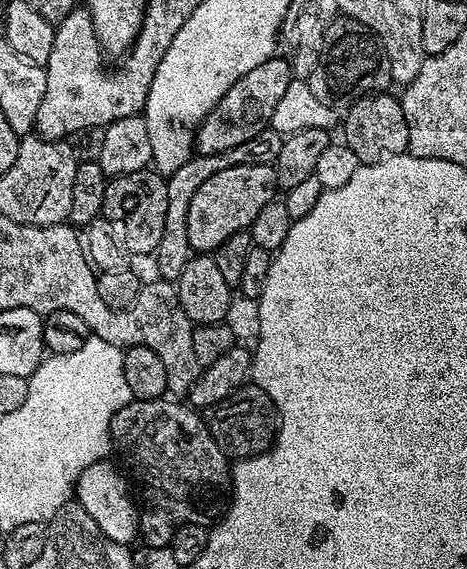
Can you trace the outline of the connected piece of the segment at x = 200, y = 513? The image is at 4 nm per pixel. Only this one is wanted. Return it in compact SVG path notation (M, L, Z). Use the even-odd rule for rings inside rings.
M169 397L134 399L111 417L109 437L139 496L139 535L144 546L169 547L175 525L209 525L222 518L231 463L192 406Z

